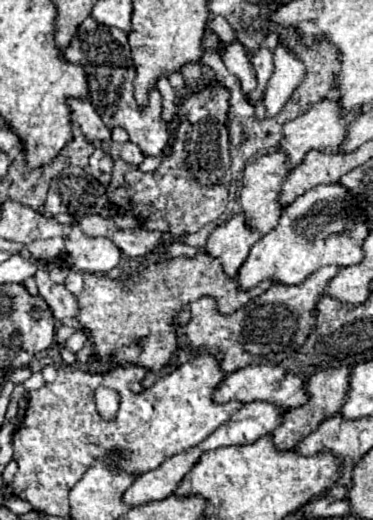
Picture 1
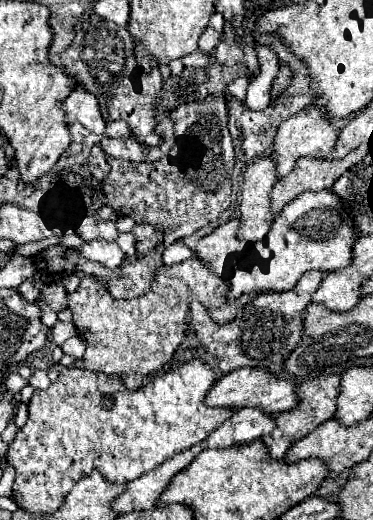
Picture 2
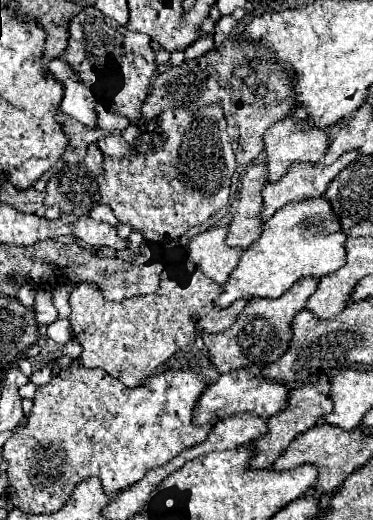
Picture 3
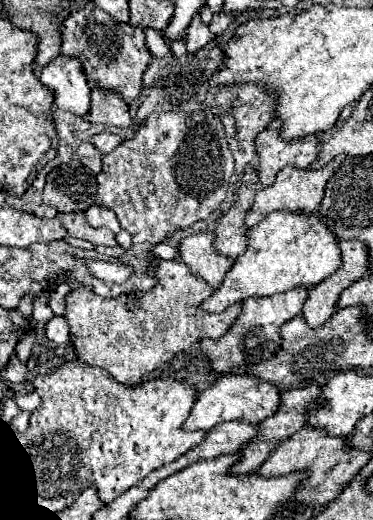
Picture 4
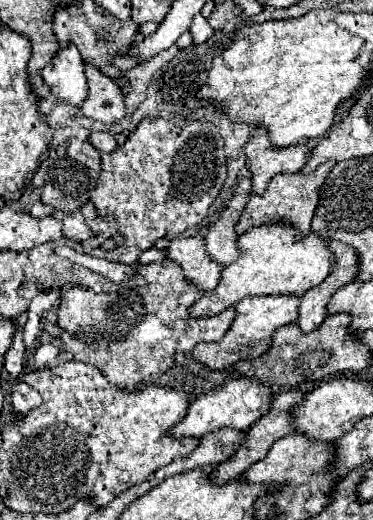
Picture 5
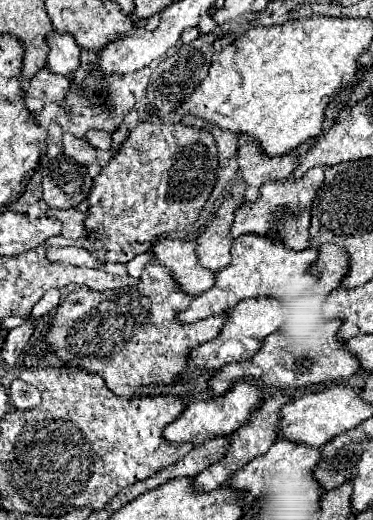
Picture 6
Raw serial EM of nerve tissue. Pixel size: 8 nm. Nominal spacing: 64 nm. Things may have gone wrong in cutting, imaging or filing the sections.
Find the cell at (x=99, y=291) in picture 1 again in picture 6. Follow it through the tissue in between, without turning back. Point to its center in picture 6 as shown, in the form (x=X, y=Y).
(x=132, y=337)

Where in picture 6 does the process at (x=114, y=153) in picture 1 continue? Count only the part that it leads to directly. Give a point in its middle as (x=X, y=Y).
(x=99, y=139)

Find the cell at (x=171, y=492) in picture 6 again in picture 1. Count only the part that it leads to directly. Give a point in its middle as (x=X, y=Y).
(x=252, y=487)

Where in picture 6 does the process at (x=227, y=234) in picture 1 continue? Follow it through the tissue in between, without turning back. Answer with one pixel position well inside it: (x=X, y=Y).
(x=180, y=256)

